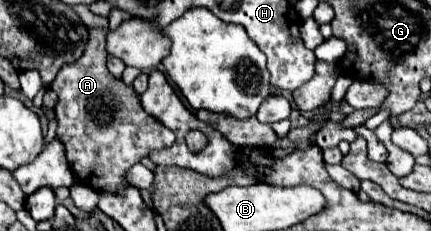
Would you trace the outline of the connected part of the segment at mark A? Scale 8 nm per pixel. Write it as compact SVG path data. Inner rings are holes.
M88 28L88 34L90 38L82 56L76 62L66 64L50 84L60 98L54 108L58 118L56 136L64 142L70 170L82 184L92 186L98 192L118 192L126 186L122 176L132 164L148 156L150 150L172 146L176 136L142 110L140 98L132 86L126 86L108 72L108 54L104 50L108 28Z

